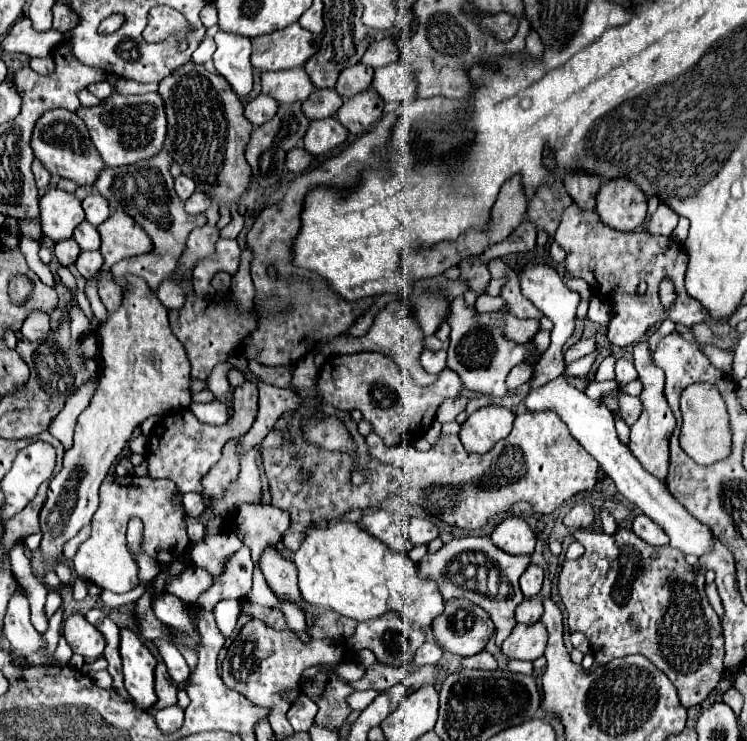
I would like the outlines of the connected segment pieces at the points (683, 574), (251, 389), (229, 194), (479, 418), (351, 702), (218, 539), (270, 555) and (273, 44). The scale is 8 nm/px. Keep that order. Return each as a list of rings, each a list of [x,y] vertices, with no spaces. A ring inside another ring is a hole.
[[[620,528],[614,536],[608,536],[608,534],[596,534],[596,532],[586,532],[586,530],[576,530],[574,532],[574,538],[578,542],[582,542],[582,546],[586,548],[584,556],[578,558],[578,560],[564,560],[564,566],[562,566],[562,572],[558,576],[558,592],[560,592],[560,600],[568,612],[568,626],[570,626],[570,632],[574,630],[582,630],[588,640],[590,640],[590,646],[592,646],[592,654],[596,658],[596,664],[606,664],[618,656],[628,656],[628,654],[642,654],[646,656],[652,664],[656,664],[656,668],[660,668],[668,678],[670,682],[676,686],[678,690],[678,698],[680,698],[680,704],[686,706],[686,708],[692,708],[692,706],[698,706],[702,704],[708,694],[714,690],[714,686],[718,684],[718,680],[722,678],[724,674],[724,642],[722,642],[722,630],[720,630],[720,620],[718,620],[718,614],[712,610],[712,606],[708,604],[708,598],[706,598],[706,592],[704,592],[704,574],[698,572],[696,576],[696,570],[684,560],[684,554],[672,546],[650,546],[646,544],[642,538],[638,538],[632,530],[624,530]]]
[[[246,380],[240,388],[234,389],[233,394],[234,413],[230,424],[224,424],[224,426],[204,424],[188,408],[186,410],[174,410],[174,412],[162,416],[158,420],[158,426],[156,426],[154,434],[150,436],[150,444],[148,444],[149,476],[172,480],[180,494],[202,490],[202,478],[220,460],[222,446],[230,438],[238,438],[240,434],[248,432],[254,418],[256,418],[256,412],[258,412],[258,388],[254,382]]]
[[[188,62],[166,76],[160,82],[158,94],[164,100],[168,116],[164,150],[180,164],[182,174],[194,178],[198,190],[208,192],[218,206],[230,208],[236,204],[250,186],[250,164],[244,158],[244,148],[254,130],[244,118],[240,98],[218,72],[208,72],[202,64],[194,62]]]
[[[504,406],[478,408],[460,426],[460,440],[468,452],[488,452],[498,440],[512,432],[514,414]]]
[[[364,690],[364,692],[352,692],[348,698],[346,698],[346,704],[352,712],[362,712],[374,698],[378,696],[378,692],[374,690]]]
[[[218,534],[198,542],[191,550],[190,556],[196,566],[206,568],[208,572],[212,572],[214,578],[218,578],[224,572],[224,566],[230,556],[238,552],[240,546],[242,542],[236,534]]]
[[[268,546],[262,552],[260,558],[260,570],[266,576],[268,586],[274,590],[274,594],[278,598],[286,596],[292,604],[298,604],[302,610],[312,612],[314,616],[318,616],[318,610],[312,608],[310,604],[302,602],[302,598],[298,596],[298,576],[296,576],[296,566],[292,560],[286,560],[276,546]]]
[[[298,22],[284,30],[252,38],[252,66],[266,70],[288,70],[304,66],[320,50],[322,36],[304,30]]]

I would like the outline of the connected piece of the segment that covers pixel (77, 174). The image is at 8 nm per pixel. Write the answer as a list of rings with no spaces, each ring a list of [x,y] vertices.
[[[50,110],[42,118],[38,118],[34,126],[32,146],[34,156],[46,166],[50,174],[74,180],[78,186],[94,186],[98,174],[106,168],[102,156],[98,154],[98,150],[94,150],[94,144],[90,142],[90,132],[86,130],[86,124],[78,118],[78,114],[70,110]]]

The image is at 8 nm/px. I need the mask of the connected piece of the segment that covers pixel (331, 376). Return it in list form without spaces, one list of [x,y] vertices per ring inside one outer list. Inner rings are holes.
[[[358,352],[358,354],[346,354],[346,356],[330,356],[322,364],[322,370],[316,378],[314,388],[300,392],[302,398],[308,398],[310,394],[318,394],[324,404],[330,404],[338,410],[354,410],[358,408],[372,424],[372,430],[384,440],[386,446],[398,446],[398,444],[410,444],[418,438],[422,438],[426,428],[432,424],[438,406],[446,398],[456,398],[462,392],[462,382],[456,372],[450,368],[442,370],[438,374],[436,384],[422,388],[416,386],[410,378],[410,374],[402,368],[398,368],[390,358],[378,352]]]

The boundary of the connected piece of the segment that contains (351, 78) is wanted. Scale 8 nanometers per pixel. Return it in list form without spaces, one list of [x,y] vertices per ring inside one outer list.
[[[358,62],[356,66],[350,66],[348,70],[344,70],[338,78],[338,84],[336,84],[336,92],[344,98],[352,98],[354,94],[360,94],[362,90],[368,90],[372,86],[372,74],[374,74],[374,68]]]

